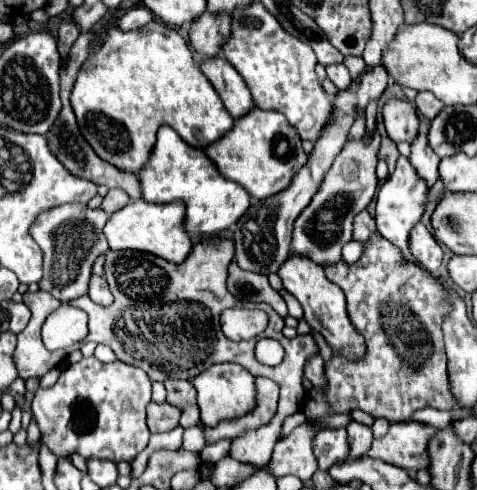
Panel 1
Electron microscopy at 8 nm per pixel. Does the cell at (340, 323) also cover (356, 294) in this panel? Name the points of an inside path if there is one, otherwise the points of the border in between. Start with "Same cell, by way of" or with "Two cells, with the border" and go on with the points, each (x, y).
Two cells, with the border (324, 272), (329, 281), (338, 285), (340, 290), (343, 290), (346, 297), (349, 319), (351, 319), (351, 323), (364, 337), (366, 354)

